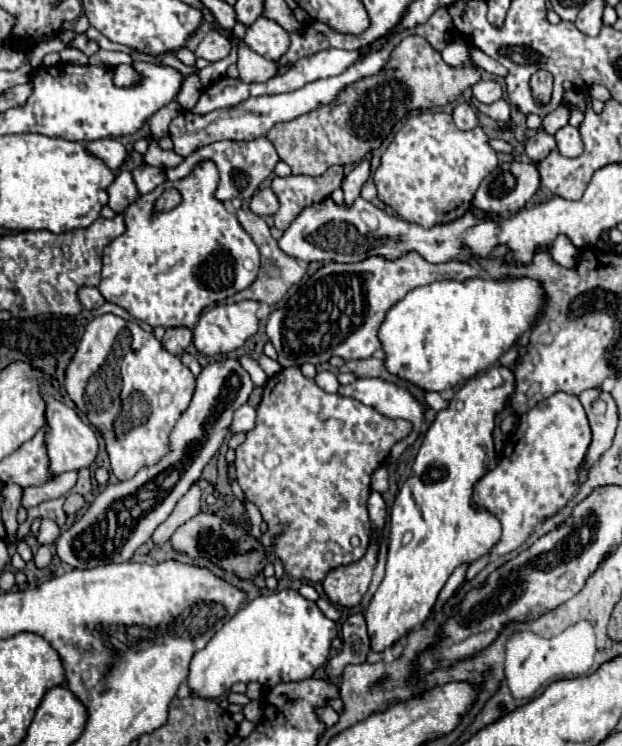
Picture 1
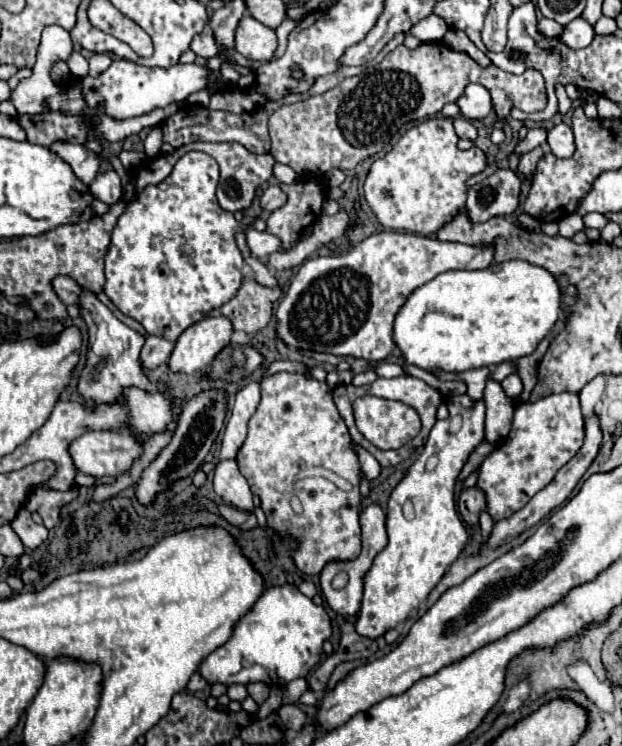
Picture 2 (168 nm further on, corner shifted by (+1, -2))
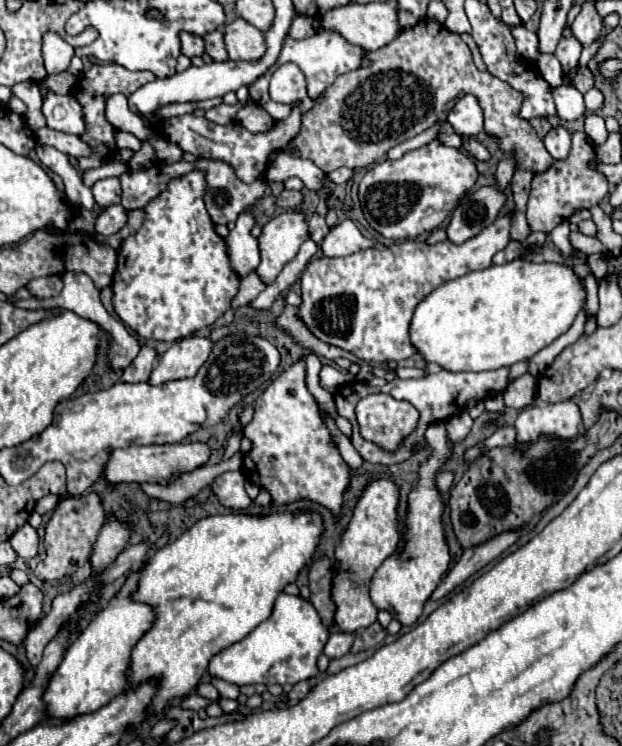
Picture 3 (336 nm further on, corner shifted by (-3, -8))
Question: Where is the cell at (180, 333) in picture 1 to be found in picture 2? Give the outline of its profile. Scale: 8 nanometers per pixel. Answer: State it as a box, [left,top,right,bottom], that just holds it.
[141,335,173,369]

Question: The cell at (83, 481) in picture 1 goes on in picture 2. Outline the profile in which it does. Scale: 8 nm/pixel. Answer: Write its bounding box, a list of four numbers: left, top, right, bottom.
[27,487,77,529]

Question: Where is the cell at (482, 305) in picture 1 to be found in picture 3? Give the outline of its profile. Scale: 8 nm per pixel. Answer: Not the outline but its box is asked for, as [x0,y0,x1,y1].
[409,259,585,371]

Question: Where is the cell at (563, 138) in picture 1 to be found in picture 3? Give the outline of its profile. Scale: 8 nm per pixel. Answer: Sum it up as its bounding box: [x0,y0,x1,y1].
[543,127,571,159]

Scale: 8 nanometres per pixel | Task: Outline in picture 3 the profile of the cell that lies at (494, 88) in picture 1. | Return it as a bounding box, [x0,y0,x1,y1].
[447,95,483,137]

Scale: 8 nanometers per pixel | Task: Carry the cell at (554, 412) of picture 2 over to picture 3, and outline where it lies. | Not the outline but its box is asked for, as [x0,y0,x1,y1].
[515,401,581,443]

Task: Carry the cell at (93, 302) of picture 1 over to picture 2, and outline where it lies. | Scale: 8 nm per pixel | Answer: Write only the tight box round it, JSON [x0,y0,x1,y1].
[51,275,81,305]

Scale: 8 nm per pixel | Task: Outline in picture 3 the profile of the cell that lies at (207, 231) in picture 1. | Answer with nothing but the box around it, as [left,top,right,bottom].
[113,171,241,343]

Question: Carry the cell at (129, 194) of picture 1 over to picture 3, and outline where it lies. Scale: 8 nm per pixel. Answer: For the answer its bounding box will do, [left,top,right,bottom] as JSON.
[93,177,121,207]

